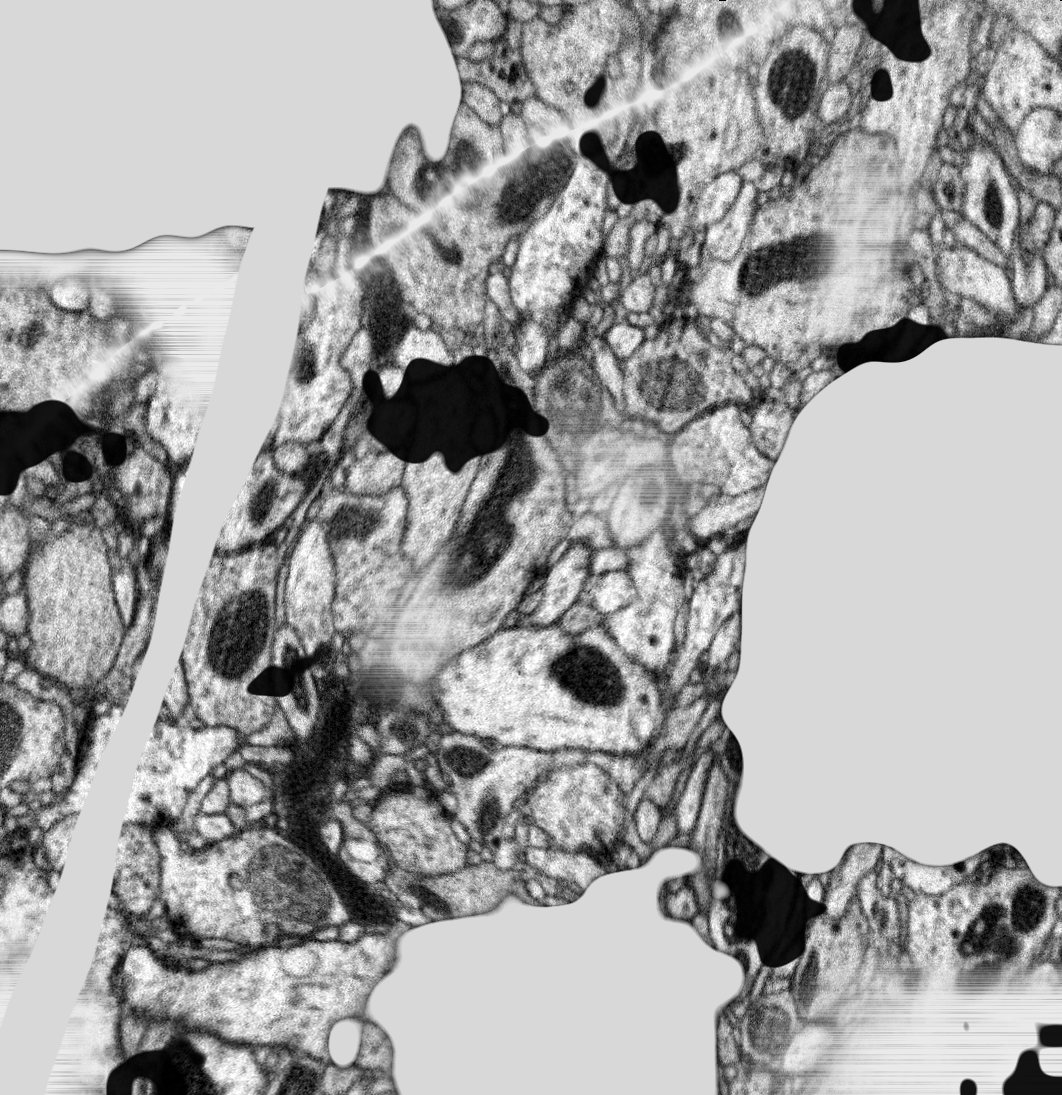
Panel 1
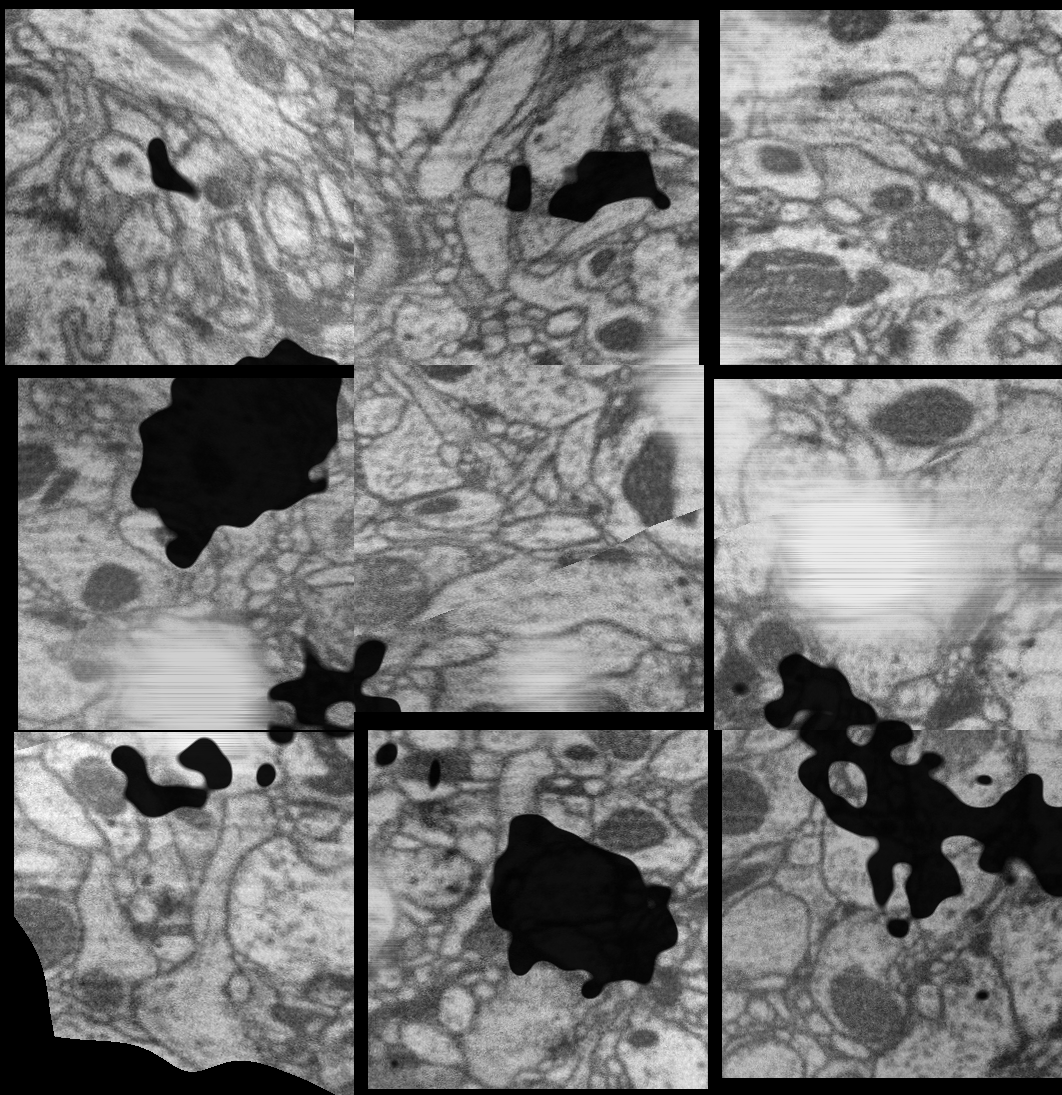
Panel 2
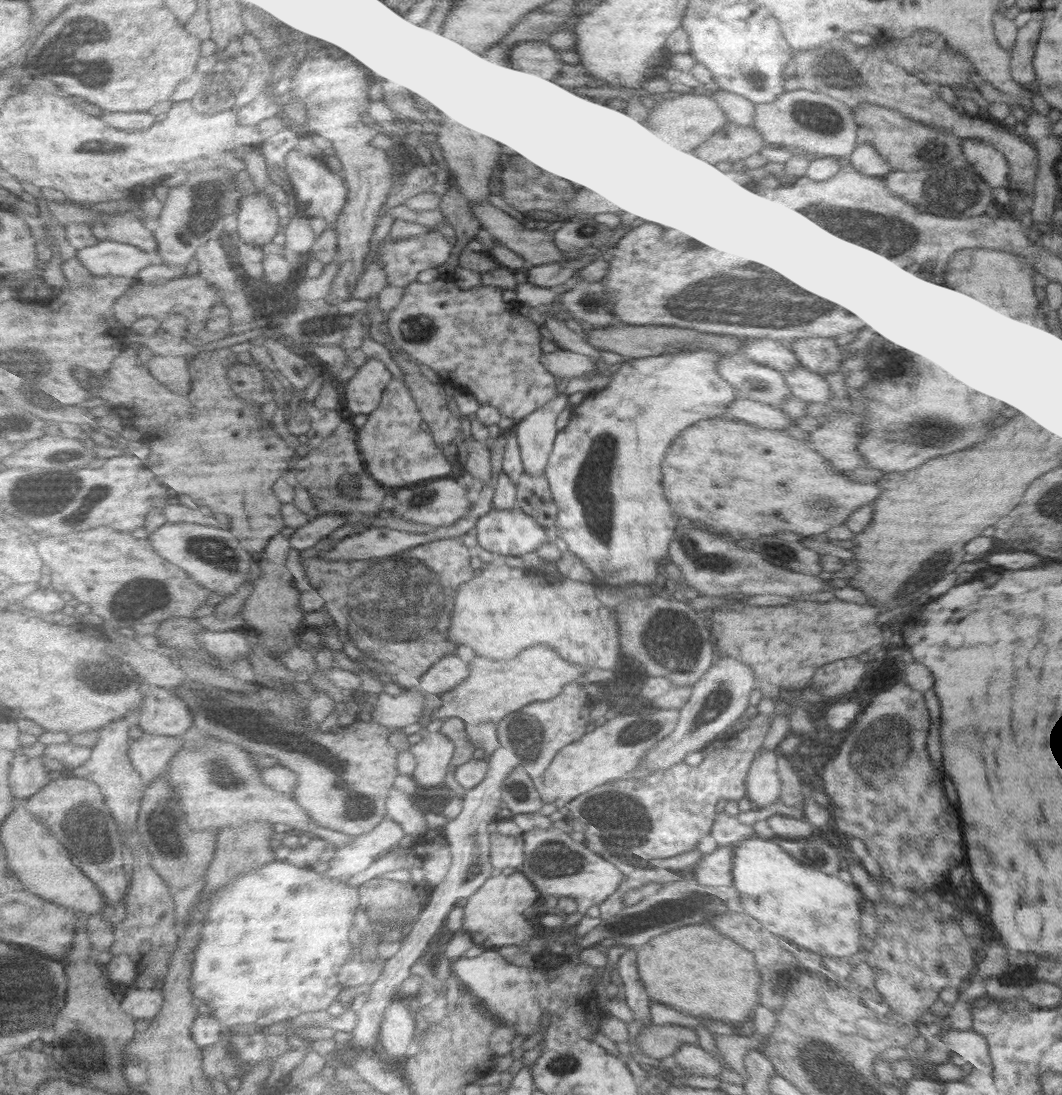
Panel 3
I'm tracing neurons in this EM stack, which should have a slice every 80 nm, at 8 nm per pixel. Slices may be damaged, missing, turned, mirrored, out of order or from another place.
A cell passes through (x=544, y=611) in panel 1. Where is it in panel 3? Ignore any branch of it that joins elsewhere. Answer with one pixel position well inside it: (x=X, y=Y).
(x=508, y=533)

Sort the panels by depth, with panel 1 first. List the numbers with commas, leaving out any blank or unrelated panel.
1, 2, 3

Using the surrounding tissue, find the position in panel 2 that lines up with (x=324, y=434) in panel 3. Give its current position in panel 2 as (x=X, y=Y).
(x=343, y=474)

